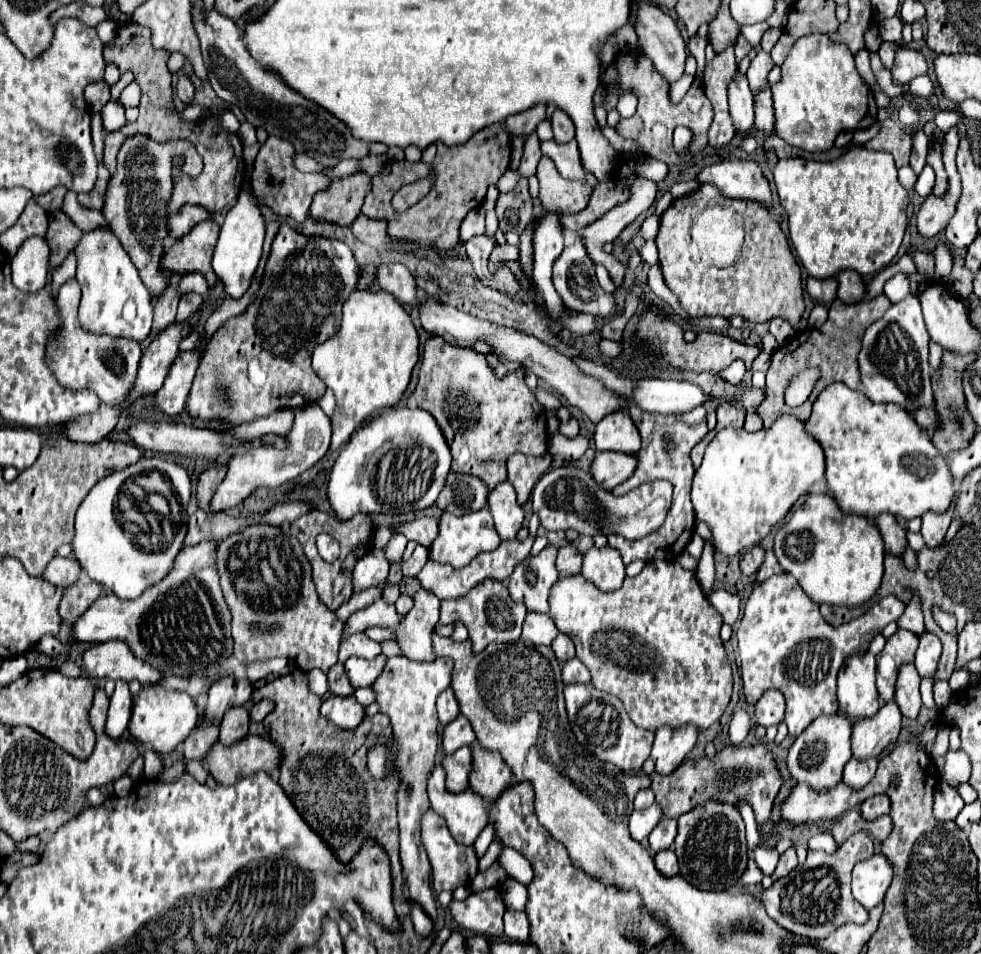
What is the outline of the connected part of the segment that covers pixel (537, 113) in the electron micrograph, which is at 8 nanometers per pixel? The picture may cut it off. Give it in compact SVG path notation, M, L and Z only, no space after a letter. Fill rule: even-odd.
M535 105L523 113L507 117L505 125L507 125L509 137L529 137L535 131L535 127L539 125L539 121L543 121L547 117L545 109L547 109L545 105Z

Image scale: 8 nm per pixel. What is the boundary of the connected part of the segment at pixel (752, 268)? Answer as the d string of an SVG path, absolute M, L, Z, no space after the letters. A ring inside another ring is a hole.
M699 185L699 189L695 193L691 193L689 197L681 197L681 199L673 201L673 205L661 215L661 225L659 225L659 233L657 233L655 241L657 241L657 249L659 249L659 265L663 269L665 285L679 299L681 307L685 309L685 313L691 319L715 317L715 315L725 315L725 317L743 315L749 323L767 323L771 317L781 317L781 319L789 321L789 325L793 329L799 329L799 323L801 323L801 317L805 311L803 287L801 287L801 267L799 267L797 259L793 257L789 243L787 243L787 237L783 235L775 215L771 211L767 211L763 205L759 205L755 201L727 199L715 189L715 185ZM715 203L725 205L725 207L733 207L735 211L741 213L741 217L745 221L745 241L743 241L741 257L733 265L719 267L719 269L701 269L697 265L699 261L693 259L691 223L705 207L715 205Z

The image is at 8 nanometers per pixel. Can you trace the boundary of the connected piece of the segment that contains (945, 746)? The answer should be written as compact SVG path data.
M948 727L939 728L931 754L933 759L946 755L947 751L949 750L949 732L950 730Z

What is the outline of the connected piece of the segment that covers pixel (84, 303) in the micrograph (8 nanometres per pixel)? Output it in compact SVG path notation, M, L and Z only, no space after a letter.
M107 229L87 231L75 245L73 253L77 257L77 281L83 289L79 305L81 327L91 333L125 337L143 343L151 331L153 305L137 273L137 267L133 265L123 245L119 245L119 239Z

